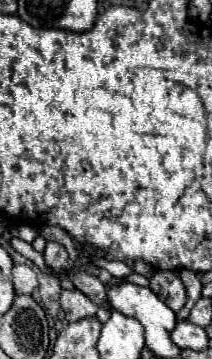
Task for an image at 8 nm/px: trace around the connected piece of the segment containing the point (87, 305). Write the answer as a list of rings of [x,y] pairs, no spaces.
[[[61,290],[59,296],[61,308],[65,310],[65,318],[67,322],[77,322],[85,316],[93,316],[97,312],[97,304],[91,302],[83,292],[79,290]]]

